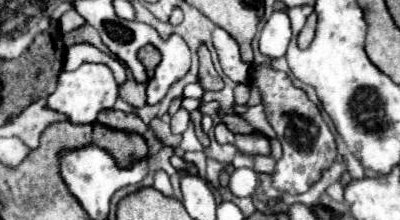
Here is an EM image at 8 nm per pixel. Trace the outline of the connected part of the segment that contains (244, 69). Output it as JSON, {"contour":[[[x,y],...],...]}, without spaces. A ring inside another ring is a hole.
{"contour":[[[221,27],[213,29],[213,43],[221,61],[221,67],[225,71],[227,77],[231,77],[235,83],[249,83],[249,73],[251,73],[251,65],[243,63],[239,57],[239,47],[235,43],[235,39],[223,31]]]}

